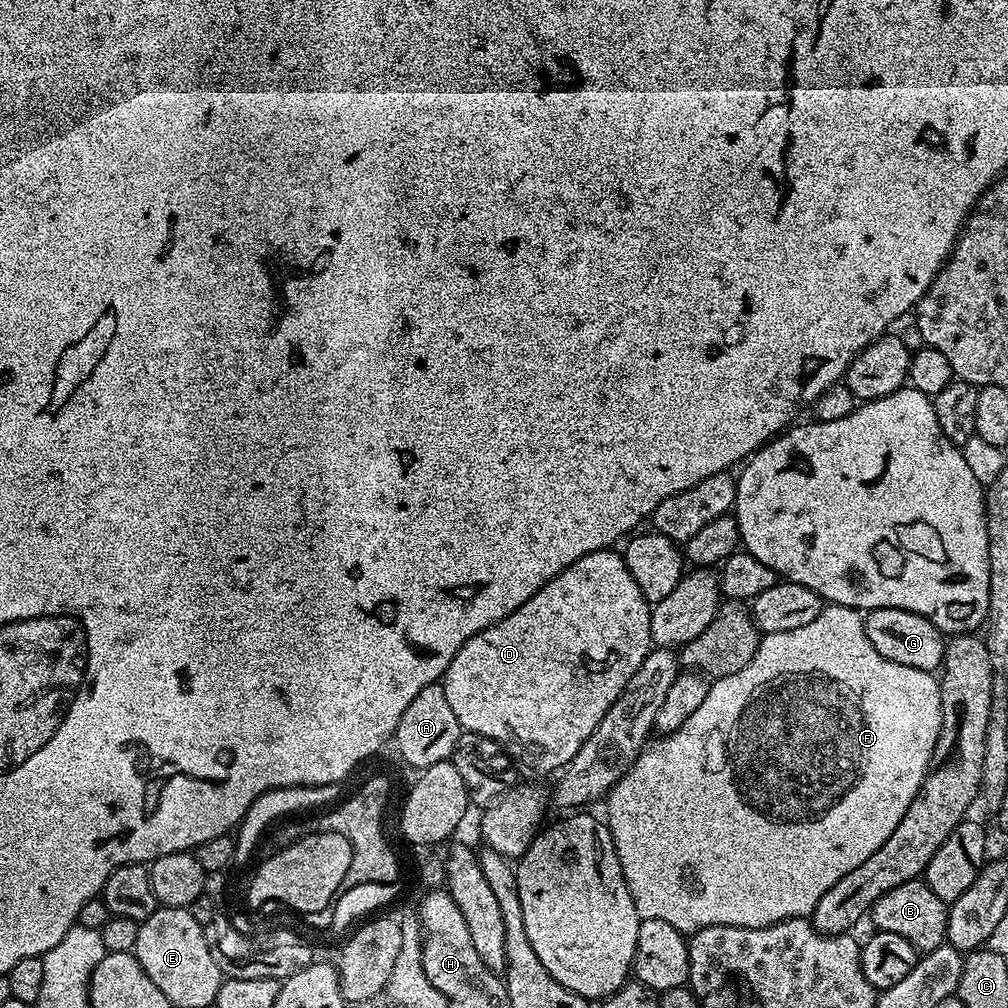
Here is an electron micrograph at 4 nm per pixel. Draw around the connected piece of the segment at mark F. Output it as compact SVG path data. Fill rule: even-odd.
M828 604L820 611L818 618L814 618L814 622L808 623L807 626L798 626L798 630L782 630L782 634L770 632L761 635L760 645L754 654L754 658L750 658L750 662L746 662L746 666L742 666L742 670L738 670L738 674L730 674L729 676L713 679L708 685L708 693L706 694L706 699L702 701L702 706L698 706L698 710L694 710L694 714L690 714L690 718L686 718L686 722L682 722L682 726L678 726L678 730L656 738L660 740L653 739L651 742L645 743L644 749L640 751L636 761L629 766L622 779L608 792L606 797L606 805L608 804L606 823L610 834L614 838L614 850L618 854L618 862L622 866L622 874L626 878L626 886L630 890L630 898L634 898L634 906L638 910L640 919L662 918L662 922L670 922L670 926L674 926L680 932L691 934L697 932L699 928L705 928L706 926L765 928L783 920L811 917L818 898L822 898L822 894L826 894L826 890L830 890L830 886L834 886L834 882L838 882L838 878L846 878L846 874L850 874L850 870L862 866L862 862L866 862L866 858L870 858L870 854L874 854L874 850L878 850L878 846L882 846L882 842L886 842L886 838L890 838L890 834L894 834L898 822L902 822L902 818L910 804L914 802L918 791L916 752L932 753L934 746L938 742L939 733L939 679L933 673L914 670L914 666L898 666L898 662L890 662L890 658L882 658L882 654L878 654L878 650L874 650L874 645L870 643L870 638L866 638L864 616L857 609L847 608L841 604Z

